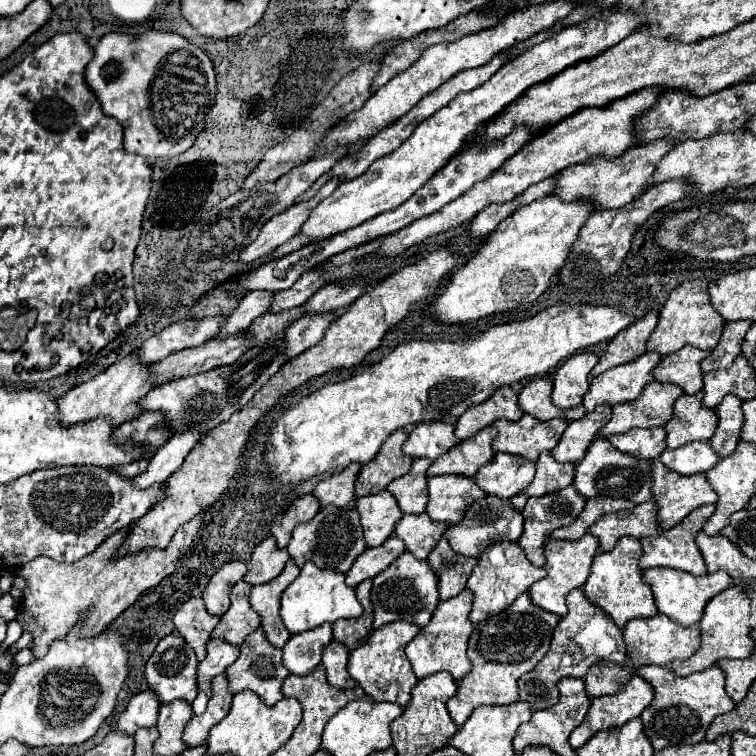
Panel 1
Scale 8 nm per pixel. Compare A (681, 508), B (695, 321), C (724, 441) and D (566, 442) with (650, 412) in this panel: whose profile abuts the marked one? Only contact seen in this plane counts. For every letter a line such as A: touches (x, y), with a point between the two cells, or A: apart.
A: apart
B: apart
C: apart
D: touches (606, 422)

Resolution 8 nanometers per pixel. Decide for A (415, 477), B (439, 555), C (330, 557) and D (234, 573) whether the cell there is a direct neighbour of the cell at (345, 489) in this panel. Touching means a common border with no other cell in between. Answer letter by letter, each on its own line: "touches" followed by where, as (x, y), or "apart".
A: apart
B: apart
C: touches (337, 505)
D: apart

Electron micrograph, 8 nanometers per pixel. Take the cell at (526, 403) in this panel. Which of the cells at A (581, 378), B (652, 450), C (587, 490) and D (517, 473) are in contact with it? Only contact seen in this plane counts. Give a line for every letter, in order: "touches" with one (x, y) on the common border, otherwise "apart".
A: touches (552, 400)
B: apart
C: apart
D: apart

